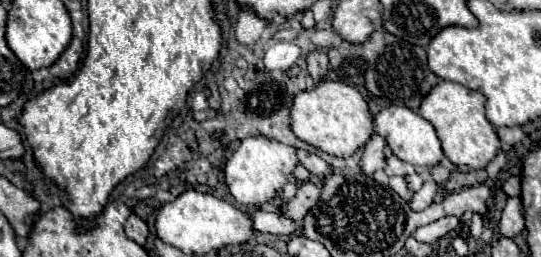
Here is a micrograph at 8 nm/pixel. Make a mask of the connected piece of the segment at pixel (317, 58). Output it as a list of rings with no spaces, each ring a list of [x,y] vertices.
[[[314,50],[314,52],[310,52],[310,54],[308,54],[306,62],[308,62],[308,72],[310,72],[310,76],[314,78],[314,84],[320,84],[320,82],[326,78],[328,70],[330,70],[328,56],[326,56],[324,52]]]

